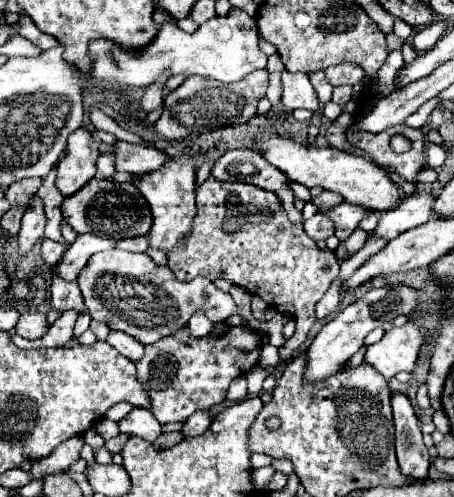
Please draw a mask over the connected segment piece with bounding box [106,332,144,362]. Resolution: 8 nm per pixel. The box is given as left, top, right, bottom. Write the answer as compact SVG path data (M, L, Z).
M110 332L106 342L112 344L122 356L130 358L132 362L138 362L144 356L144 346L140 342L136 342L132 336L124 334L124 332Z

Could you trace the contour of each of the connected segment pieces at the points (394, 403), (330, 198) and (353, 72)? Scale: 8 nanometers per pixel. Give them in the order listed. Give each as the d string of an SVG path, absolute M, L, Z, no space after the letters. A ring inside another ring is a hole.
M392 392L390 406L396 426L396 456L402 474L412 478L426 478L430 456L428 448L422 442L420 420L416 418L408 396L402 392Z
M324 192L324 198L322 198L322 196L314 198L314 204L316 204L318 208L334 208L334 206L338 206L340 202L342 202L340 194L332 194L332 192Z
M342 62L340 66L330 66L326 70L326 78L330 80L332 86L342 86L342 84L350 84L354 86L356 82L360 82L364 78L364 70L360 66L356 66L354 62Z

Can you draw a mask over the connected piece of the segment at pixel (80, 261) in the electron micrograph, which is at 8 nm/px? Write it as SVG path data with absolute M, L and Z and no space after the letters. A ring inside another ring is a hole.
M80 234L78 240L74 244L70 244L70 248L64 254L64 258L56 264L56 272L66 282L76 282L80 270L86 266L88 258L94 252L110 250L114 246L116 246L116 240L100 238L100 236L94 236L94 234Z

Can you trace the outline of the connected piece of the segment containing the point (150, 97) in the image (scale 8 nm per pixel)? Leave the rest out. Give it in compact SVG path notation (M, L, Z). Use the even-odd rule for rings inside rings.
M164 74L164 78L160 78L160 82L152 82L152 86L148 86L148 90L144 92L142 100L140 100L140 108L146 112L152 112L154 108L158 108L164 100L164 86L168 82L172 74Z

